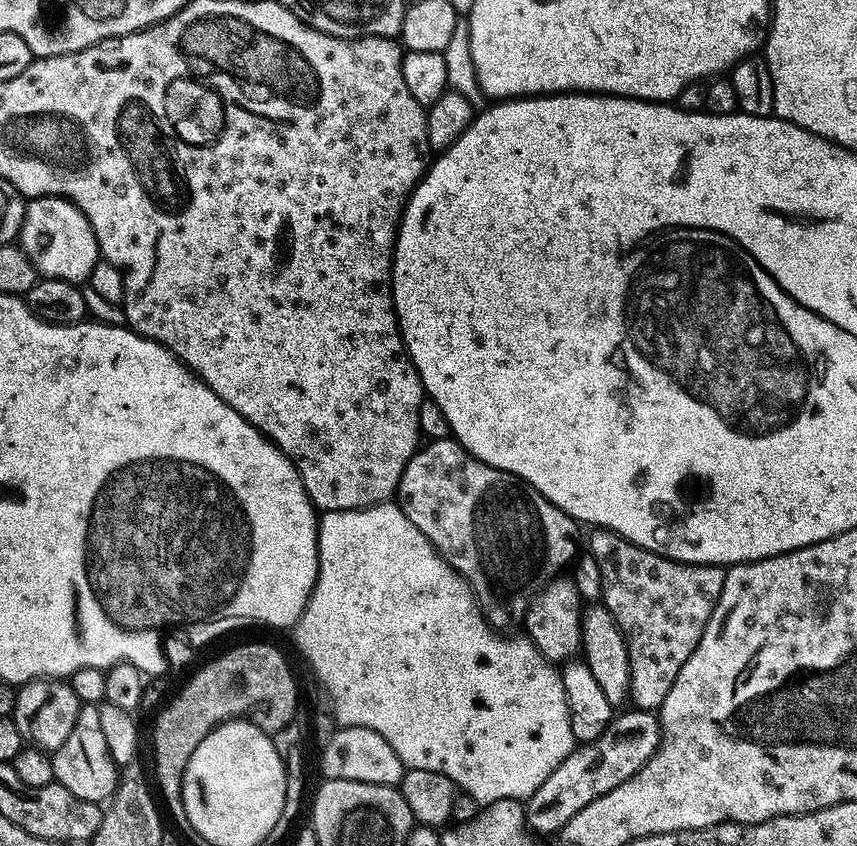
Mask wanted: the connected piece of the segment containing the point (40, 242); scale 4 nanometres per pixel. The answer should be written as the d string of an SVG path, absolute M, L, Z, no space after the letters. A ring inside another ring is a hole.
M37 196L27 201L18 244L41 277L75 286L87 281L100 256L96 236L87 218L68 201L54 196Z

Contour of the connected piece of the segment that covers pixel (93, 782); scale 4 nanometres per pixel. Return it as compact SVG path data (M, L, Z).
M85 703L81 707L70 736L54 752L51 761L55 783L70 790L70 794L74 794L85 803L94 803L99 806L111 801L118 783L118 765L112 760L111 752L107 748L99 722L99 710L95 703Z

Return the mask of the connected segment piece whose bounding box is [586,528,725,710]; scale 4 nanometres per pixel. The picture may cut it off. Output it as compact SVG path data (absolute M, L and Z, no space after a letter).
M601 528L593 531L592 539L586 544L589 553L593 550L600 550L602 544L610 544L612 546L612 556L610 558L597 558L597 562L602 562L601 578L606 578L606 584L600 587L600 595L602 603L608 609L608 613L614 618L614 622L618 626L618 630L624 636L626 642L626 650L628 651L628 691L630 700L636 704L635 707L640 710L658 710L662 706L662 702L666 698L666 694L670 690L670 686L674 686L674 678L678 678L678 670L682 670L682 666L686 666L686 658L690 658L690 654L694 654L694 650L698 646L698 642L702 638L702 634L706 630L706 626L710 622L710 614L714 610L714 606L718 602L718 598L722 594L722 586L724 585L725 569L718 564L684 564L681 560L668 560L665 556L660 556L656 552L646 551L636 544L631 544L624 536L619 536L617 532L611 532L608 528Z

